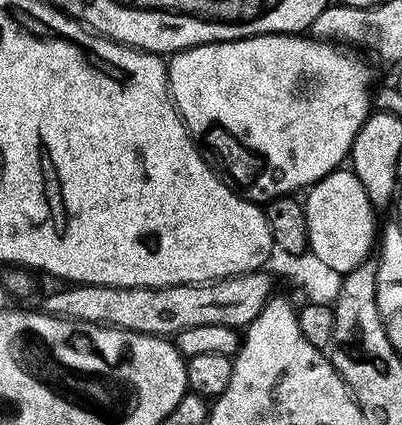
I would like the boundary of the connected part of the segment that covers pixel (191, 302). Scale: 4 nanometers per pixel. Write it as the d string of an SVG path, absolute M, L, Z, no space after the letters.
M264 270L233 275L209 284L181 284L175 287L109 287L78 284L57 291L45 299L44 310L79 323L100 323L143 335L169 337L188 328L219 324L236 329L249 326L274 292L274 278Z

